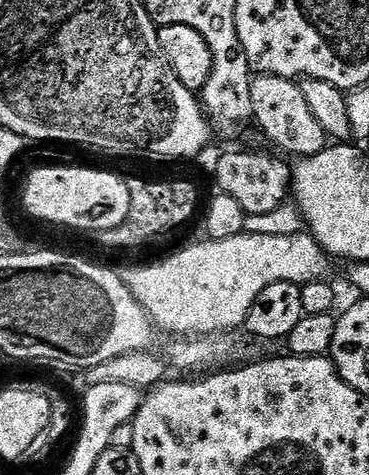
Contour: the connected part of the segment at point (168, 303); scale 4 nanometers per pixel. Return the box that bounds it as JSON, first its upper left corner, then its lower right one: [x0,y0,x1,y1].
[122,232,329,336]

